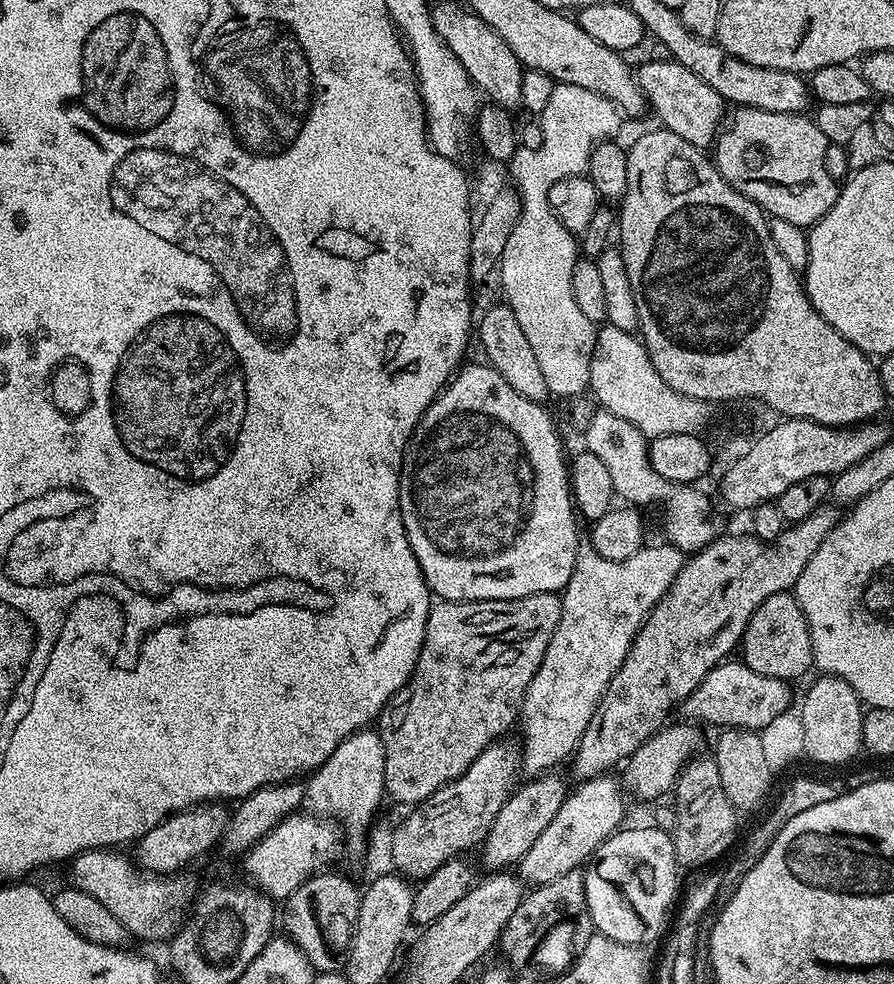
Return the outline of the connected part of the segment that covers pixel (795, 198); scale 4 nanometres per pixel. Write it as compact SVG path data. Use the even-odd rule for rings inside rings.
M737 107L732 125L723 129L714 145L714 163L734 190L760 207L769 217L786 218L809 229L829 212L838 198L838 180L828 173L830 145L811 115Z

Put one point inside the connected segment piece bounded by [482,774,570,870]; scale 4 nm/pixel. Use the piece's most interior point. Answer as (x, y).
(528, 810)

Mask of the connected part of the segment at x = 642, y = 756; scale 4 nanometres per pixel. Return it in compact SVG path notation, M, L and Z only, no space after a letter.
M669 723L661 728L628 757L622 768L622 788L629 797L632 795L640 800L656 800L667 792L669 795L676 787L676 777L679 776L681 768L701 751L700 743L703 742L704 736L700 732L703 731L695 723L679 723Z

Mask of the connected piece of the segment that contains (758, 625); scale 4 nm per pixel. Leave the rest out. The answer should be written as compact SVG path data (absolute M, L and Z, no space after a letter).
M791 591L770 594L750 618L742 641L742 663L750 670L765 674L782 674L783 679L795 682L799 676L813 671L810 630L795 595Z

